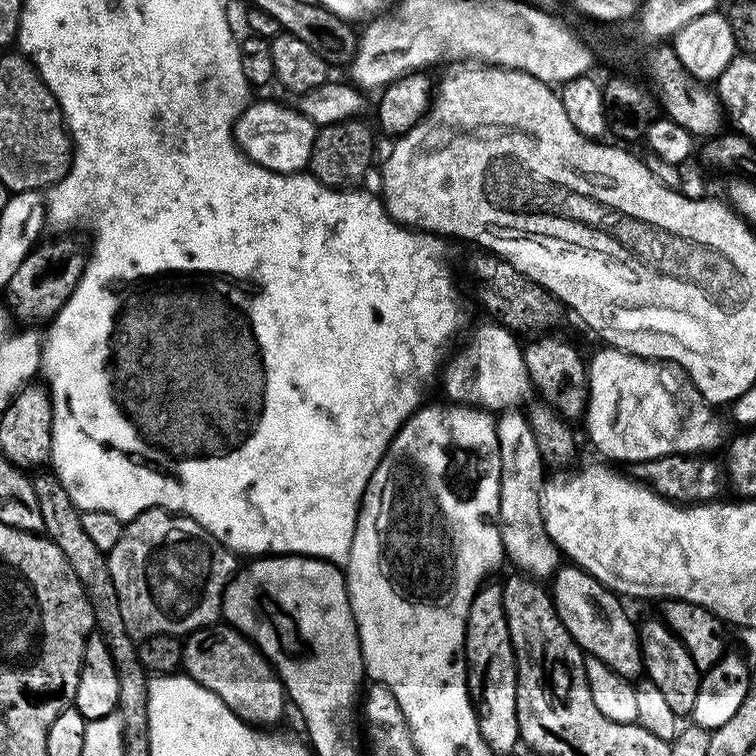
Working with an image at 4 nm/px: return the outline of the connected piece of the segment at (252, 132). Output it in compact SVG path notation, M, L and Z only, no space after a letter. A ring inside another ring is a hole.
M264 100L261 104L252 102L236 120L236 147L266 170L300 174L308 168L317 131L317 125L295 107L282 108L272 100Z

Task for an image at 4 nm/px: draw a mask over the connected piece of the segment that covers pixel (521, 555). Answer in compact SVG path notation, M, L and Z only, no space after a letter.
M521 415L520 430L514 430L512 436L498 432L502 462L502 488L500 500L500 537L505 557L519 567L519 571L535 579L551 579L562 564L562 553L553 542L545 527L543 511L543 490L546 483L544 463L538 454L532 427L527 417Z

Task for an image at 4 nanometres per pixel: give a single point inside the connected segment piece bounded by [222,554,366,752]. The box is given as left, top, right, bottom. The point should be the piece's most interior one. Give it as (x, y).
(299, 614)

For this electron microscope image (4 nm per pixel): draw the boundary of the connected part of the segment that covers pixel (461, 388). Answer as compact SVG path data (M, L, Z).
M488 322L484 324L472 336L472 341L457 354L456 357L449 359L442 368L442 384L444 380L444 392L449 396L447 398L453 405L476 406L487 410L492 414L504 414L513 406L512 400L508 396L517 396L518 399L524 400L528 392L533 391L532 380L526 370L524 361L524 350L519 340L513 333L509 332L503 324L499 322Z

